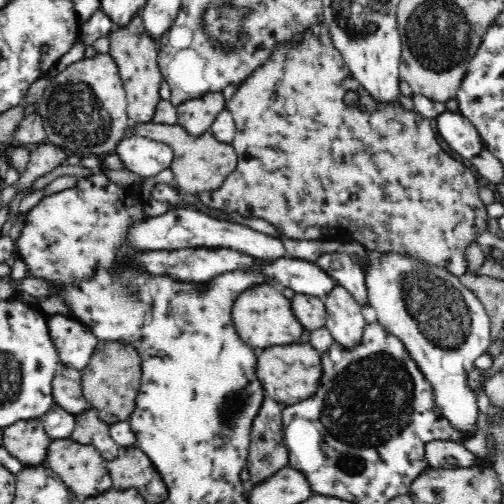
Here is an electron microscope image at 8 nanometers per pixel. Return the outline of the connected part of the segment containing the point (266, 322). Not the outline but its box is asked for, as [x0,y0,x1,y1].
[232,283,307,348]

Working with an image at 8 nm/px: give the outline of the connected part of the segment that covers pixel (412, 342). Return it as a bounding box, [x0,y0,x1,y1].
[342,241,492,438]

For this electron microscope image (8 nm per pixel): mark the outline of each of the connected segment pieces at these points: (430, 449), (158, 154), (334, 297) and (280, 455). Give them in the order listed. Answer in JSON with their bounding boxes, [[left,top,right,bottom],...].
[[425,440,476,468],[114,133,174,178],[322,285,367,349],[246,397,288,485]]

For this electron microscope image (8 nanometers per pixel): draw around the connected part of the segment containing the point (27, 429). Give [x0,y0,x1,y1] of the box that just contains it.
[2,419,51,466]

